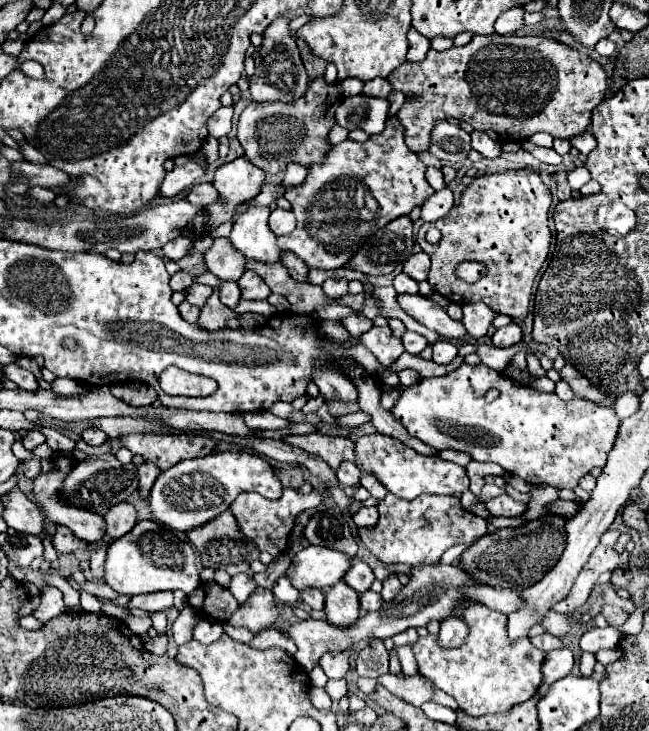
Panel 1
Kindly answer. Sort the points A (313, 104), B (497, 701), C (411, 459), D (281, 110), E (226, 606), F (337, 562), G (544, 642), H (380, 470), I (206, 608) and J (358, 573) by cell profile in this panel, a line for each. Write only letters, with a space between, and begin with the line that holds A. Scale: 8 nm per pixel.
A D
B
C H
E I
F
G
J

